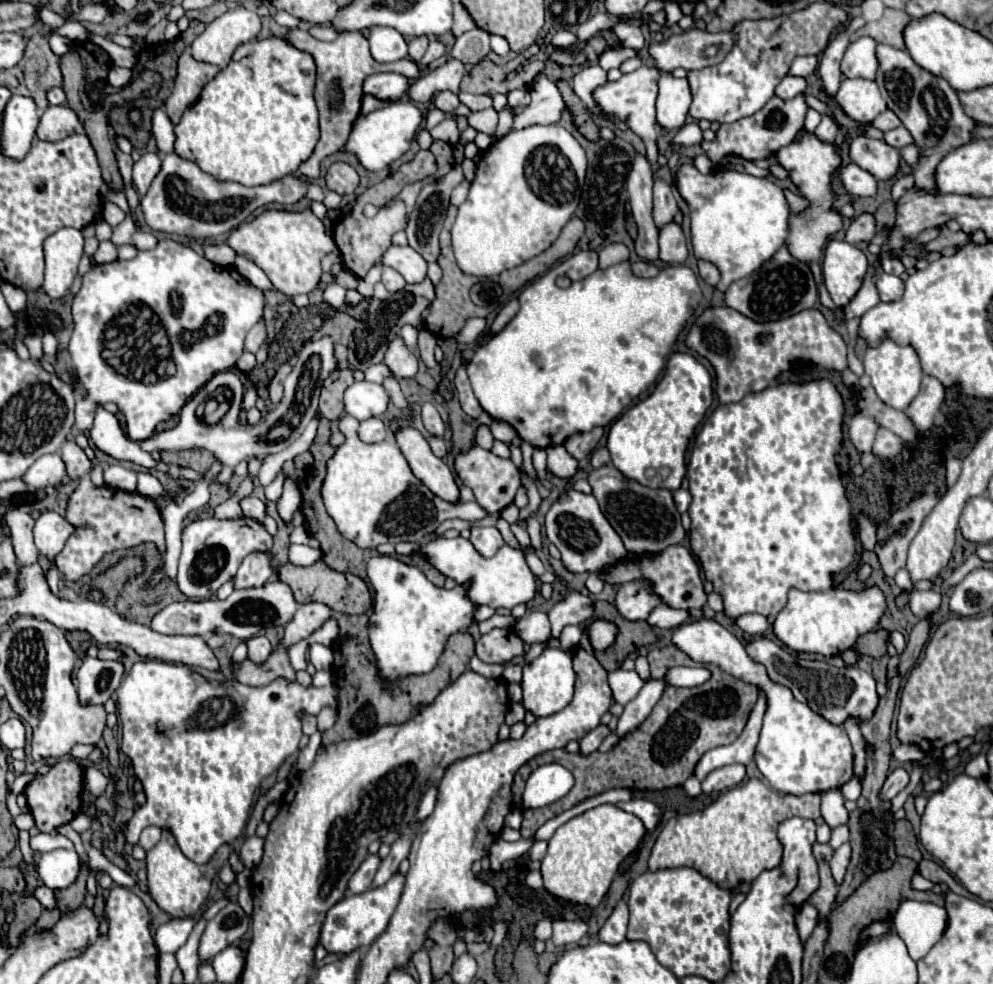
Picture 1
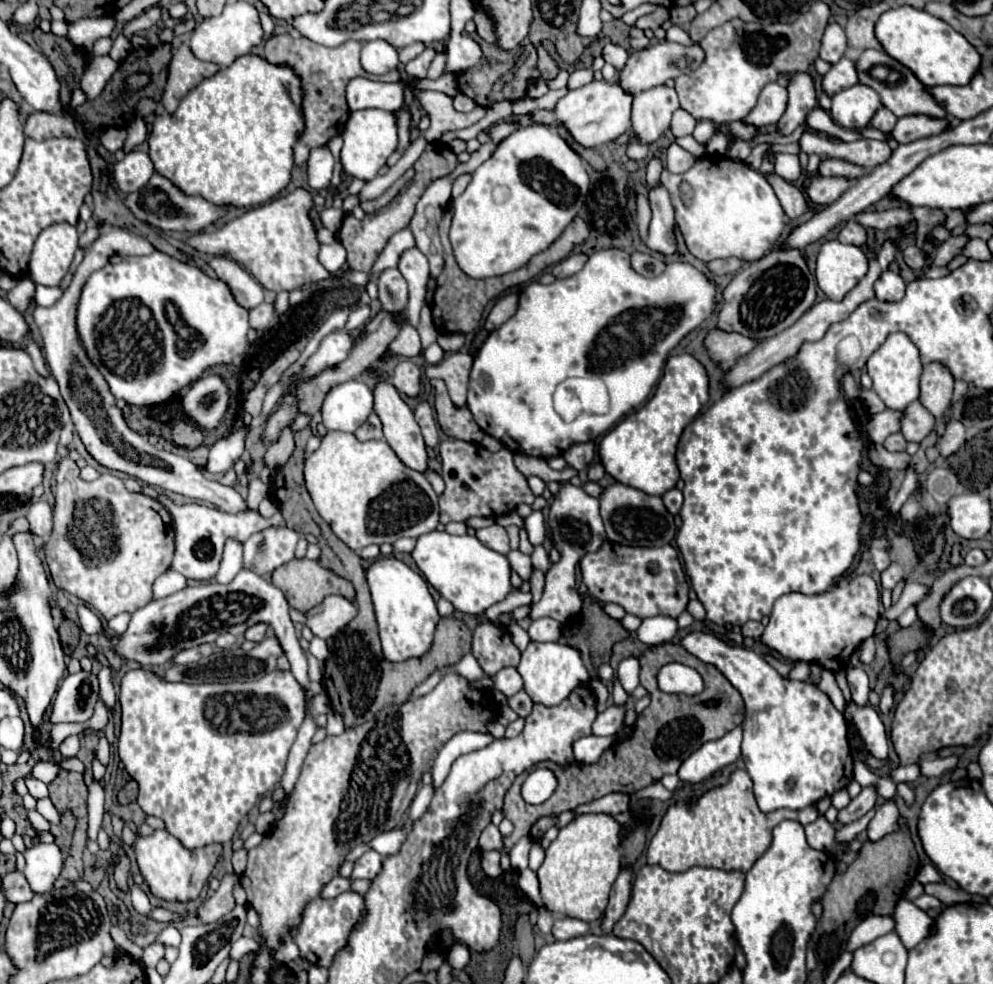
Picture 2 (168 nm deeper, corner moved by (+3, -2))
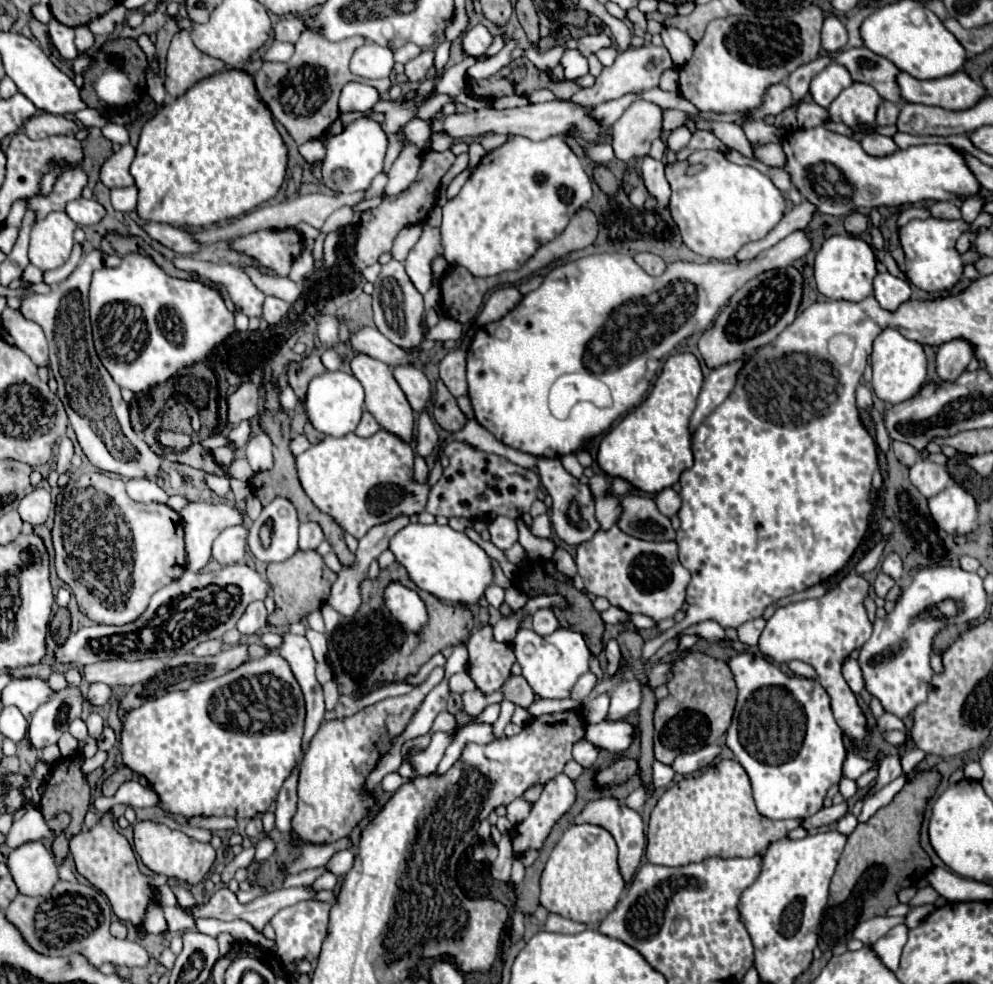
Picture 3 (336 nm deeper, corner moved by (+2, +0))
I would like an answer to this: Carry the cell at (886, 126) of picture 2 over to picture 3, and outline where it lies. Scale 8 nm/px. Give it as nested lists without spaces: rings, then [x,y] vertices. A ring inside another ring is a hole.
[[[882,101],[876,113],[876,125],[894,125],[900,113],[900,105],[892,101]]]

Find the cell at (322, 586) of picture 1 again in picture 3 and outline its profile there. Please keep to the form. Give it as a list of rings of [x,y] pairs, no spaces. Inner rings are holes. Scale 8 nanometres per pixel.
[[[296,551],[294,557],[282,563],[268,565],[268,581],[272,585],[276,601],[276,611],[268,617],[268,621],[274,625],[286,625],[304,619],[306,615],[310,615],[326,603],[330,587],[336,581],[336,573],[324,565],[322,557],[316,551]]]

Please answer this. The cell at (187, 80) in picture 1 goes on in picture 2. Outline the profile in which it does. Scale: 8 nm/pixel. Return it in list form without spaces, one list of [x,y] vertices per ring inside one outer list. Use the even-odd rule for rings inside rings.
[[[181,45],[169,63],[169,75],[167,75],[167,85],[161,95],[161,103],[169,113],[173,113],[179,105],[179,101],[193,89],[197,87],[203,79],[215,75],[219,71],[219,65],[207,63],[197,59],[189,45]]]

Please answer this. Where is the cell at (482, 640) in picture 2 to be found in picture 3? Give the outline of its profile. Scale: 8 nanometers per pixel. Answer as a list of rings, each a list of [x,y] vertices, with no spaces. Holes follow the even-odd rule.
[[[492,625],[478,627],[470,635],[468,653],[468,673],[472,675],[478,689],[482,689],[484,693],[494,693],[508,681],[510,667],[516,657],[508,643],[494,641]]]

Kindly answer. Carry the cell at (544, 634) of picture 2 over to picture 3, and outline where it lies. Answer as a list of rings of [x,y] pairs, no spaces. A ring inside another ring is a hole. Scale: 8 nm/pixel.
[[[544,609],[544,611],[538,611],[534,613],[534,631],[538,635],[550,635],[558,629],[558,619],[554,615],[554,611],[550,609]]]

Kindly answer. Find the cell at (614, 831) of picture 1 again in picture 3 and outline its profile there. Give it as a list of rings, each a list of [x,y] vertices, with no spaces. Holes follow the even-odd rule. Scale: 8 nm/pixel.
[[[572,825],[548,857],[540,877],[540,905],[550,913],[580,923],[600,923],[618,903],[624,881],[618,871],[618,847],[614,837],[598,825]]]

